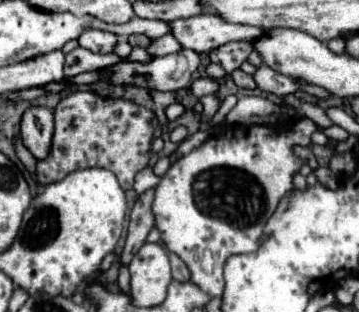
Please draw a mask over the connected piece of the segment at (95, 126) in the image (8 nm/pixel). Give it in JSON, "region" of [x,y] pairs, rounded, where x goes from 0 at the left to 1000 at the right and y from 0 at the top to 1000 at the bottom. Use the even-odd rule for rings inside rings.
{"region":[[[206,292],[167,317],[150,349],[150,439],[128,510],[100,516],[95,574],[111,593],[156,587],[189,554],[240,535],[306,542],[345,612],[373,587],[373,561],[412,529],[418,458],[440,381],[429,356],[357,317],[290,317],[256,292]]]}

